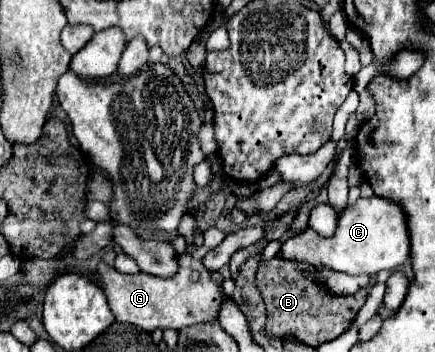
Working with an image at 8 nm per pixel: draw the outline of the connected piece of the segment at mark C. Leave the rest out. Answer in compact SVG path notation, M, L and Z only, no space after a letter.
M384 196L360 198L354 206L346 206L338 220L338 230L332 238L322 238L314 230L306 230L288 238L280 248L282 258L310 262L312 266L324 264L332 270L346 274L378 274L382 270L398 270L410 260L410 228L402 206Z

